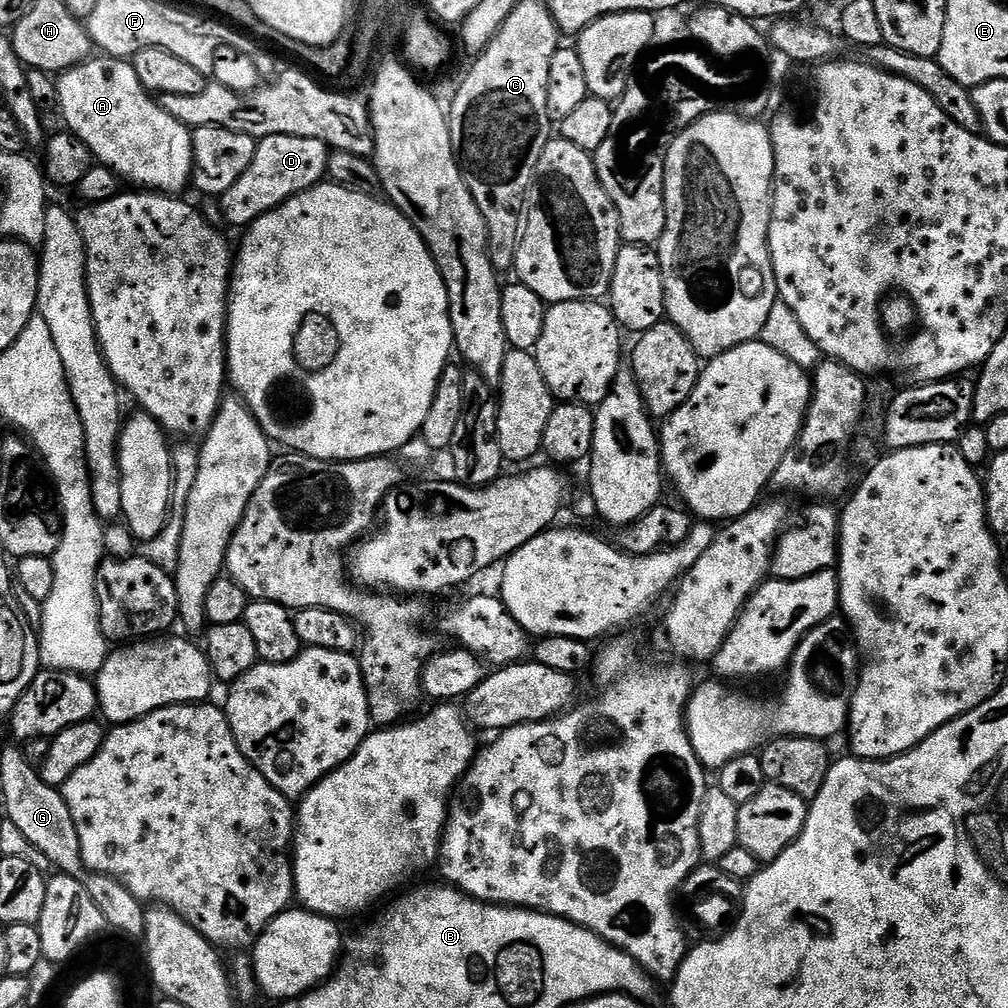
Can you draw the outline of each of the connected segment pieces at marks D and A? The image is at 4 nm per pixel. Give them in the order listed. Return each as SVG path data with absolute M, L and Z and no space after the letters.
M290 134L259 137L254 162L246 166L246 174L218 198L223 223L233 224L239 230L247 229L262 214L321 183L328 175L329 155L328 145L314 138L298 138Z
M89 58L82 64L59 73L56 80L58 90L58 112L64 115L67 131L87 146L93 157L103 167L110 169L121 181L133 180L140 190L151 190L157 194L180 194L189 187L192 162L193 129L187 128L153 99L148 89L140 85L138 74L131 62L124 58Z

